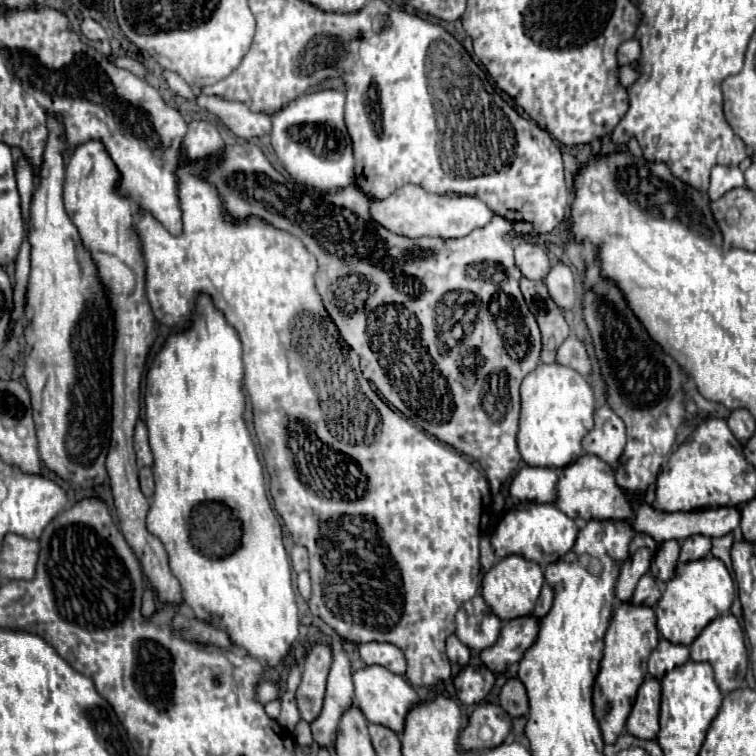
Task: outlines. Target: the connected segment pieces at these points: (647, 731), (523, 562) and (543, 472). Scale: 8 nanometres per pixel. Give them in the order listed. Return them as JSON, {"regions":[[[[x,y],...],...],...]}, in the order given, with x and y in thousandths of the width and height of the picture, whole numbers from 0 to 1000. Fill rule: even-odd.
{"regions":[[[[857,897],[844,913],[836,944],[828,958],[831,968],[849,979],[868,979],[870,944],[873,944],[873,902],[868,897]]],[[[669,735],[640,759],[638,791],[648,802],[648,807],[653,807],[653,812],[664,817],[664,823],[672,823],[672,820],[704,812],[717,772],[720,772],[720,759],[709,743],[701,743],[690,735]]],[[[693,616],[675,640],[675,656],[690,664],[733,664],[738,627],[728,619]]]]}

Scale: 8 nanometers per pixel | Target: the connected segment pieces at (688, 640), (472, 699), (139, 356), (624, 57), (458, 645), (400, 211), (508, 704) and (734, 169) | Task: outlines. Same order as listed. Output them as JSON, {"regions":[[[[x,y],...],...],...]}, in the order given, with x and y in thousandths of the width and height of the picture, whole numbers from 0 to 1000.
{"regions":[[[[942,725],[939,733],[939,737],[921,743],[897,746],[892,767],[881,772],[873,796],[865,802],[870,817],[870,836],[884,849],[913,854],[937,823],[955,815],[968,802],[974,786],[970,763],[958,743],[942,735]]],[[[619,881],[601,897],[603,921],[611,931],[632,931],[643,923],[643,886]]],[[[116,185],[108,193],[101,193],[90,217],[87,217],[87,243],[85,243],[85,272],[95,294],[103,299],[103,307],[111,317],[111,325],[119,331],[127,352],[130,368],[140,378],[151,421],[153,421],[153,452],[148,471],[148,582],[140,606],[143,632],[151,653],[151,669],[159,688],[159,701],[185,738],[188,754],[196,762],[198,772],[206,778],[214,799],[238,799],[238,772],[222,751],[222,735],[209,712],[193,701],[196,659],[185,651],[183,643],[183,616],[175,593],[175,574],[185,548],[185,500],[190,492],[196,463],[204,452],[204,415],[198,410],[193,386],[190,386],[190,341],[183,312],[177,310],[177,286],[180,270],[159,257],[156,243],[161,238],[159,225],[148,214],[138,190],[130,185]]],[[[828,53],[817,63],[817,85],[841,85],[847,77],[847,56],[844,53]]],[[[598,839],[590,847],[590,865],[593,865],[595,876],[608,878],[608,881],[614,881],[619,876],[619,870],[622,870],[622,860],[603,844],[603,839]]],[[[537,243],[526,249],[516,262],[489,262],[489,286],[505,296],[511,304],[540,312],[540,315],[556,315],[556,312],[579,312],[579,315],[608,315],[622,310],[632,299],[643,299],[653,280],[627,259],[603,259],[603,257],[569,257],[561,254],[561,249]]],[[[675,897],[661,915],[661,934],[677,947],[696,947],[698,944],[698,921],[696,921],[696,910],[685,897]]],[[[944,220],[942,233],[939,233],[937,259],[939,265],[950,265],[963,251],[976,249],[976,246],[984,246],[984,230],[979,228],[976,220]]]]}

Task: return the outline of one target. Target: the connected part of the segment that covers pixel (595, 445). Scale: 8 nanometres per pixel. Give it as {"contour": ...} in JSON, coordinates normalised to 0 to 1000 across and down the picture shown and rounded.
{"contour":[[[804,537],[788,542],[786,558],[786,566],[770,579],[770,595],[812,616],[828,590],[825,558]]]}

